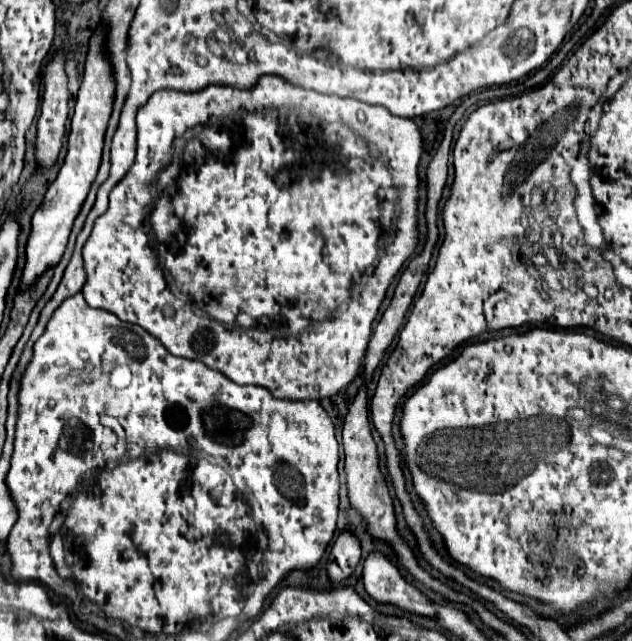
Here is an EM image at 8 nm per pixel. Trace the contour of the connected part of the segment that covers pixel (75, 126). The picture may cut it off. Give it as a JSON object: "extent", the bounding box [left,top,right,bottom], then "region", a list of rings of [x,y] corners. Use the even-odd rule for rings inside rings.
{"extent":[18,29,114,291],"region":[[[98,29],[90,39],[90,53],[86,59],[84,81],[78,91],[78,99],[74,107],[66,161],[56,181],[48,187],[40,209],[36,209],[32,217],[32,231],[26,243],[26,263],[22,267],[18,291],[34,289],[38,279],[48,269],[58,265],[66,249],[66,241],[68,241],[74,217],[78,215],[78,209],[82,207],[82,201],[86,199],[86,193],[98,173],[98,161],[102,157],[102,135],[106,131],[106,117],[110,115],[110,105],[114,101],[114,77],[110,73],[110,63],[106,59],[106,51],[102,45],[104,45],[104,33],[102,29]]]}

